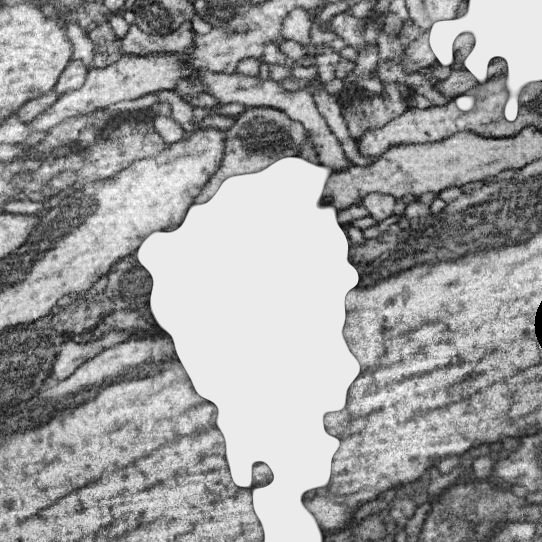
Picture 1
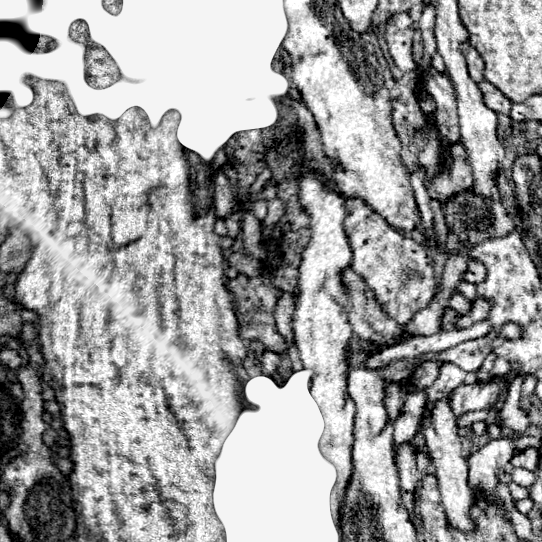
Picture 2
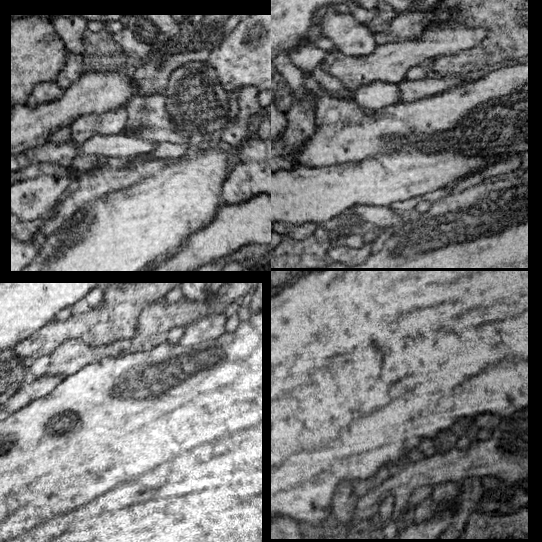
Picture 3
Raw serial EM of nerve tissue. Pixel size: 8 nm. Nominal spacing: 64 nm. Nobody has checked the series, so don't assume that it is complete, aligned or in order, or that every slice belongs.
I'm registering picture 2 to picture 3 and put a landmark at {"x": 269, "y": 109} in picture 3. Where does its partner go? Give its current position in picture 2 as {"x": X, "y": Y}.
{"x": 451, "y": 285}

